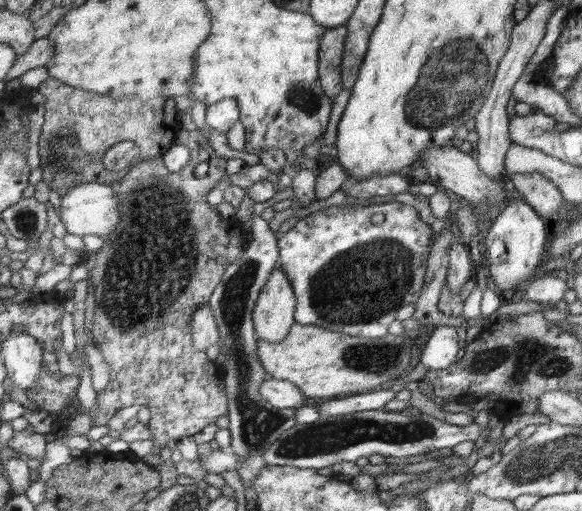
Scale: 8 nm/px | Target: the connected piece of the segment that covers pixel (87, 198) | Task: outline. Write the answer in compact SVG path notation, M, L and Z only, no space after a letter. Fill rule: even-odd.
M81 183L67 191L67 194L61 198L59 215L69 234L79 235L79 237L98 235L103 240L109 238L109 234L115 231L117 224L121 222L116 191L113 191L111 185L104 183Z

